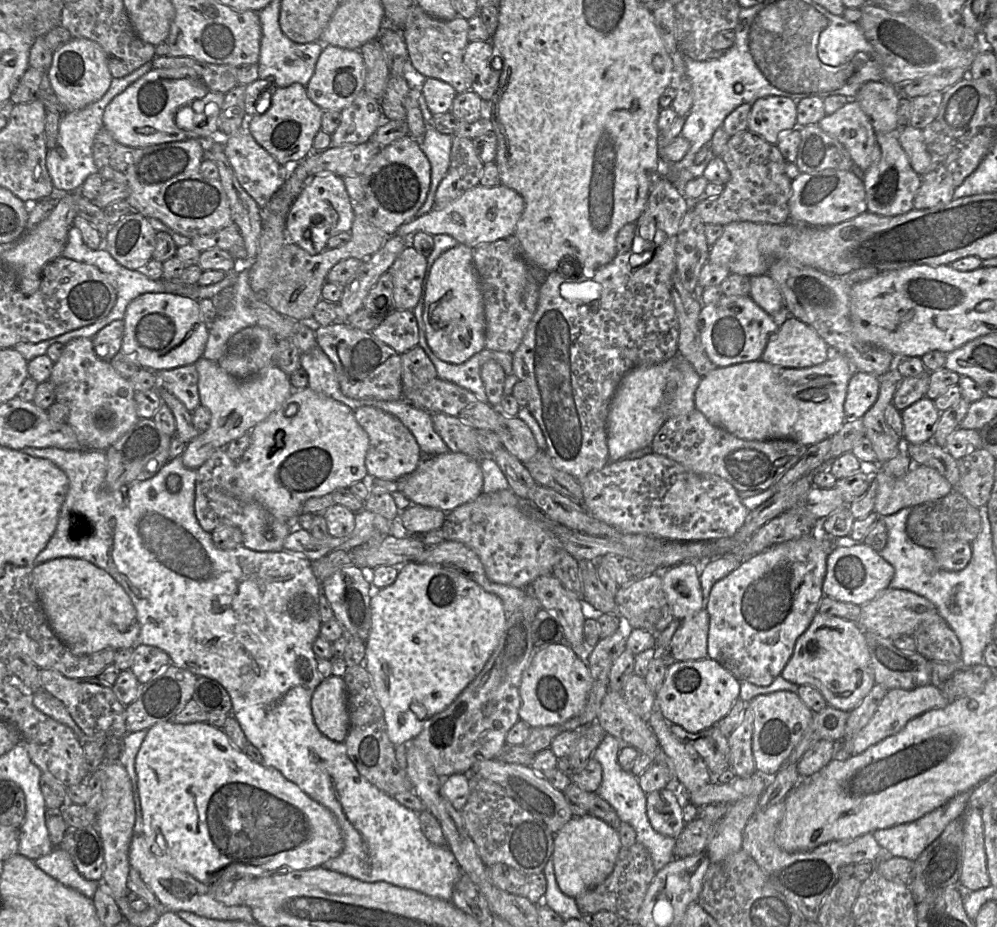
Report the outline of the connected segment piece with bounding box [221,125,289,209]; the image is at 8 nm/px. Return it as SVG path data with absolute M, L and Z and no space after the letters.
M243 125L233 135L224 137L221 134L221 136L224 142L224 152L235 171L239 183L257 202L261 209L266 207L284 184L289 167L282 166L271 154L260 146L247 127L243 127Z

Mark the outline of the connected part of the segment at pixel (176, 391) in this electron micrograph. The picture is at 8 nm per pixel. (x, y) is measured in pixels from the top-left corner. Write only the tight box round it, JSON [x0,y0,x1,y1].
[154,363,201,412]

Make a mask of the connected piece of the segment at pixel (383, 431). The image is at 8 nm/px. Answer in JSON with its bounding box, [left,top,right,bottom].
[354,406,422,479]

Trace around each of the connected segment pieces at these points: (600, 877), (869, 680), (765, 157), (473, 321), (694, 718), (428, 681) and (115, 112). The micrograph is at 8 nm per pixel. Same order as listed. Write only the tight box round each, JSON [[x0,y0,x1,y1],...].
[[552,814,621,897],[781,612,876,712],[691,130,791,226],[423,243,486,364],[655,657,740,733],[364,562,508,746],[103,68,209,148]]

